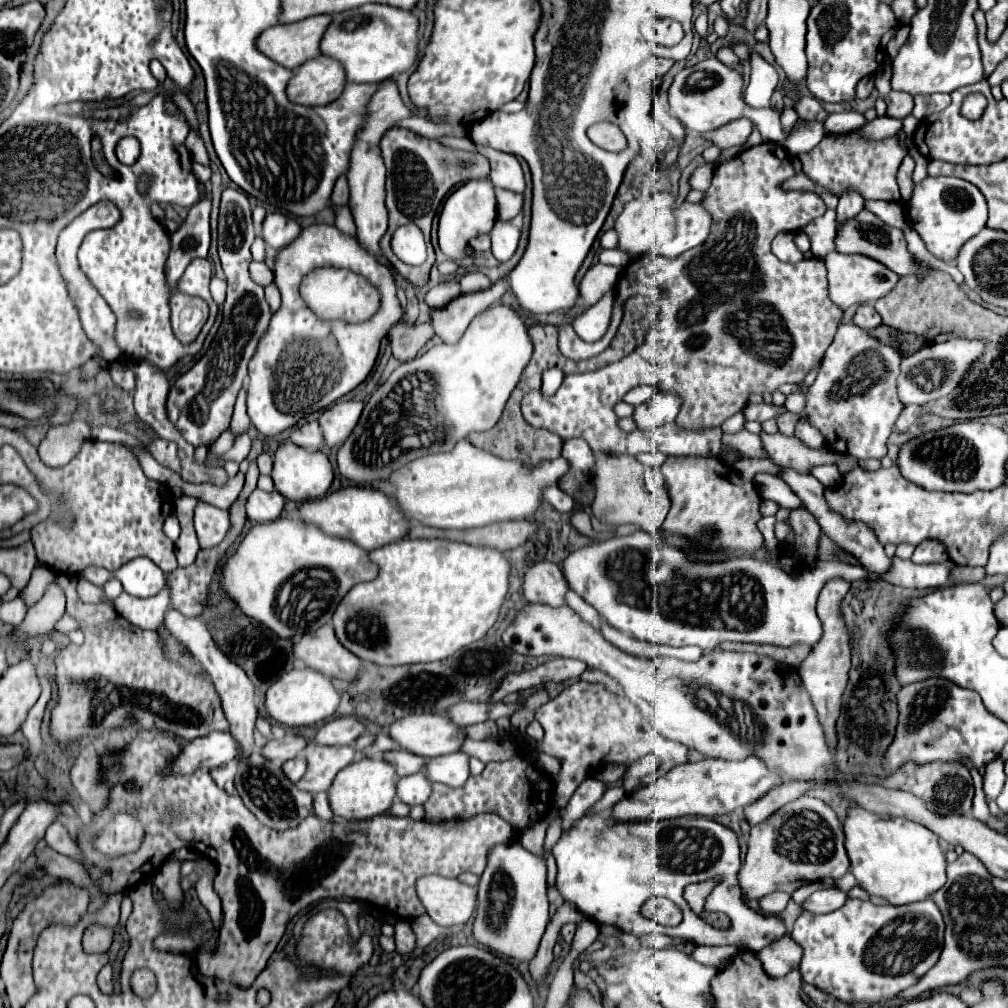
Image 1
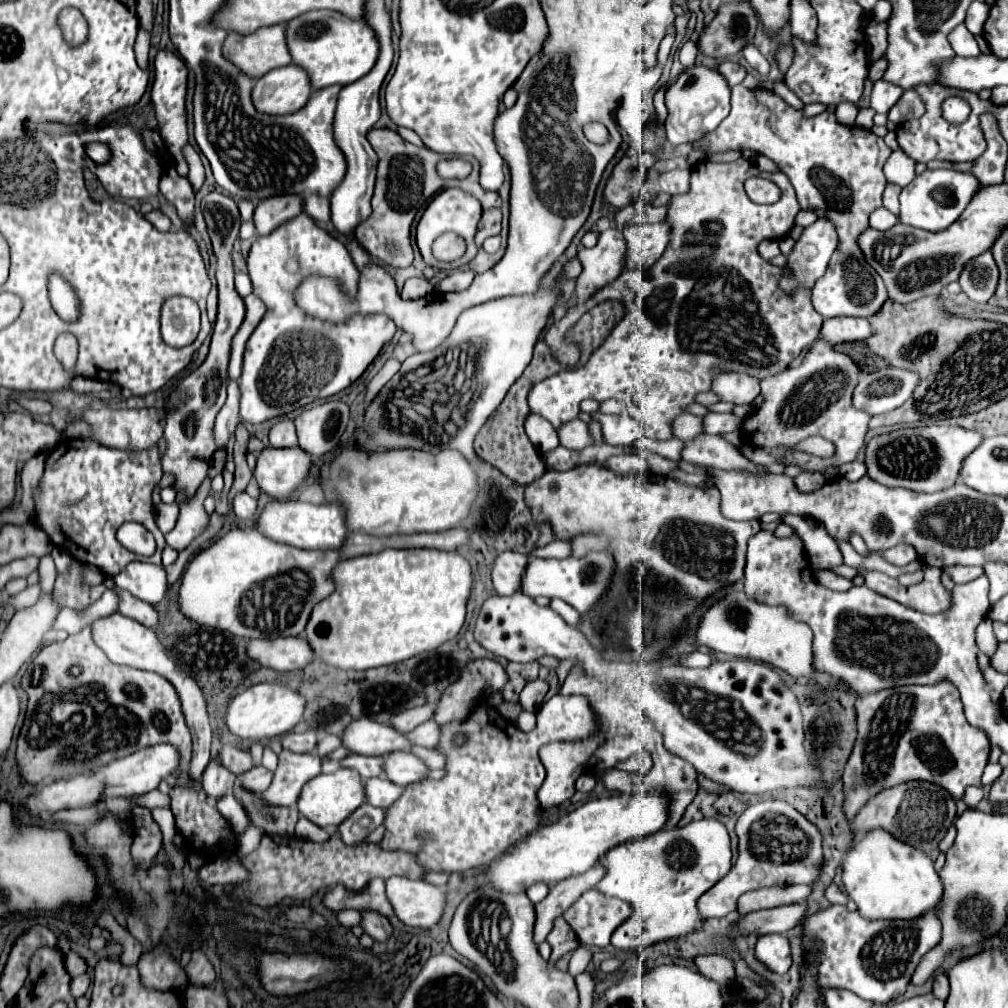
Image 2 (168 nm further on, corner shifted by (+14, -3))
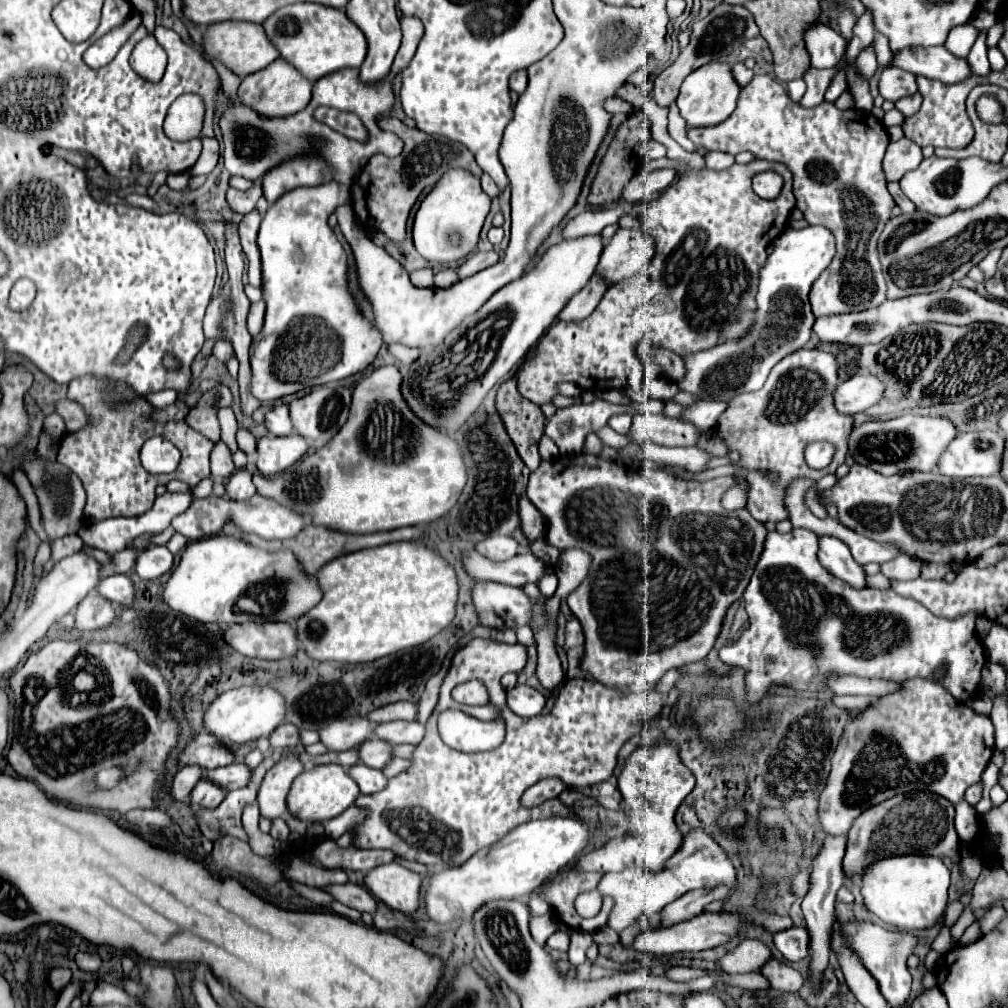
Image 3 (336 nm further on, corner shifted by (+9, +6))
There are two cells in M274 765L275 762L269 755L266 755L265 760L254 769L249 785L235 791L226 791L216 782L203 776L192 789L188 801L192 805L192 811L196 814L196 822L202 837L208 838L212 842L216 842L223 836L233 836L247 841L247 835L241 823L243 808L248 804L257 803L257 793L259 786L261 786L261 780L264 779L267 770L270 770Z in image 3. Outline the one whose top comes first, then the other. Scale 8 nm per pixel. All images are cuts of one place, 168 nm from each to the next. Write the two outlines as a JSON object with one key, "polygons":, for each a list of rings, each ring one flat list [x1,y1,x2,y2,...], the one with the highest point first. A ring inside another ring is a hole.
{"polygons":[[[269,755,254,769,252,780,245,788,235,791,227,791,227,796,217,808,201,809,198,805,192,806,196,814,196,822,202,837,216,842,223,836,233,836,242,841,247,841,246,832,241,823,241,814,244,806,257,803,257,793,261,780,264,779,267,770,270,770,275,762]],[[203,776,189,796,190,805,198,805,201,809,217,808,225,800,227,791]]]}

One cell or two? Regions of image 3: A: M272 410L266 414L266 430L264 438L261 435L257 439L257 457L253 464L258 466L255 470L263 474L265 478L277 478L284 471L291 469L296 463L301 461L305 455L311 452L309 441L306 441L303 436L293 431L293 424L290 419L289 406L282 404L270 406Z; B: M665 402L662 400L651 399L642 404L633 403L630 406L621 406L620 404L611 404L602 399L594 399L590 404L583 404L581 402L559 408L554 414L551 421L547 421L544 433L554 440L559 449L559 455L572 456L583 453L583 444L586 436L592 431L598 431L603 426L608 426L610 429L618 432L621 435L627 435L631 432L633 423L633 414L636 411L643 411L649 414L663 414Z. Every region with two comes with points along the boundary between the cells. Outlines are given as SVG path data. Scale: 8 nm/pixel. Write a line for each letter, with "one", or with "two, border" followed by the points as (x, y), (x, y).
A: two, border (293, 432), (283, 436), (267, 433)
B: two, border (632, 415), (626, 412), (614, 414), (607, 420), (607, 424)

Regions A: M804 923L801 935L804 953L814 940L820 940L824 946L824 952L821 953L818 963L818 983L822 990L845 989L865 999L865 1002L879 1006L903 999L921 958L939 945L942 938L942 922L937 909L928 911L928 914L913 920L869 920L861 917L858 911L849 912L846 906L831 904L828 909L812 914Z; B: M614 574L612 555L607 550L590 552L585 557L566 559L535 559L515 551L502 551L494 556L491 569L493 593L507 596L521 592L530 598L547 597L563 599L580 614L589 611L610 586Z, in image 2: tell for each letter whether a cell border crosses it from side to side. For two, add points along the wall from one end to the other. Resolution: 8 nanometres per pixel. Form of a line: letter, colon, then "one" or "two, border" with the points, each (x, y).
A: one
B: two, border (529, 558), (524, 567), (518, 591)

